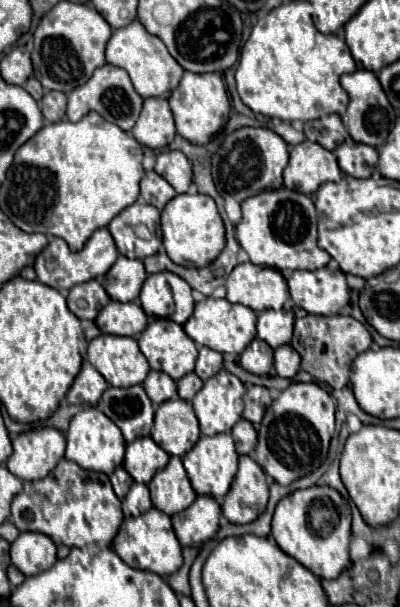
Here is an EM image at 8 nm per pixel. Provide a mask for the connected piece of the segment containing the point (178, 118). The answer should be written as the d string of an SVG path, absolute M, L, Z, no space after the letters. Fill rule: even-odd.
M185 72L179 86L169 96L169 106L175 116L177 134L189 140L191 144L207 144L223 130L229 116L229 98L221 74Z

